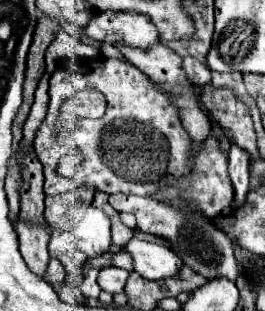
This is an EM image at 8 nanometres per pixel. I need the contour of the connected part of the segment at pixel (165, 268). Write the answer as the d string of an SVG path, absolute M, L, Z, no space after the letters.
M132 237L126 243L126 251L134 257L136 273L140 273L144 279L150 279L150 281L174 277L184 265L182 259L170 247L140 241L136 237Z

